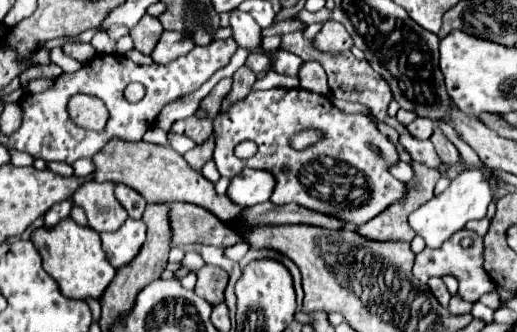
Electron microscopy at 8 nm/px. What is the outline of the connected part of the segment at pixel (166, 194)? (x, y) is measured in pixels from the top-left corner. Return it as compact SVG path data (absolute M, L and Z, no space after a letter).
M112 138L98 154L92 158L94 172L92 178L96 182L122 182L134 190L138 190L148 202L192 202L202 208L208 208L224 222L236 222L240 214L240 206L234 206L230 198L218 196L214 192L214 184L208 182L202 174L194 174L188 162L170 146L150 144L144 140L124 142L120 138Z

